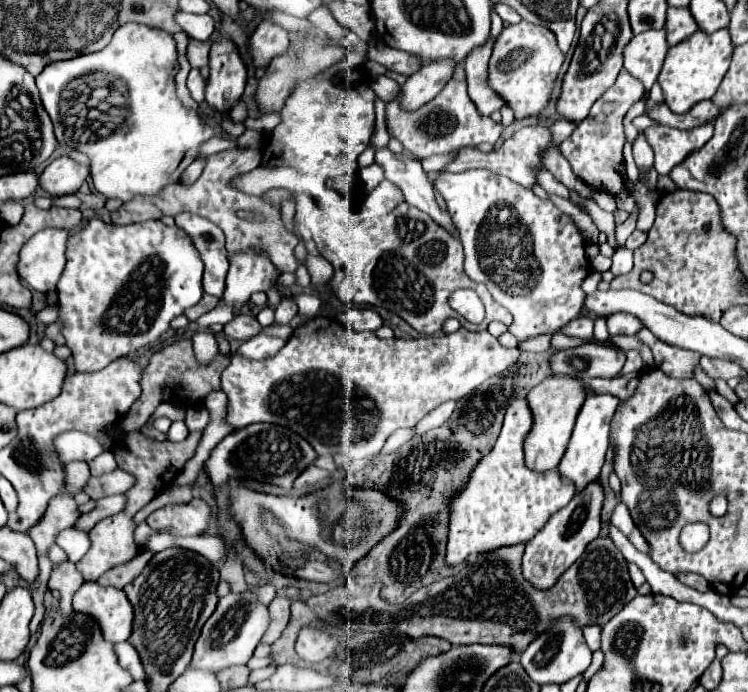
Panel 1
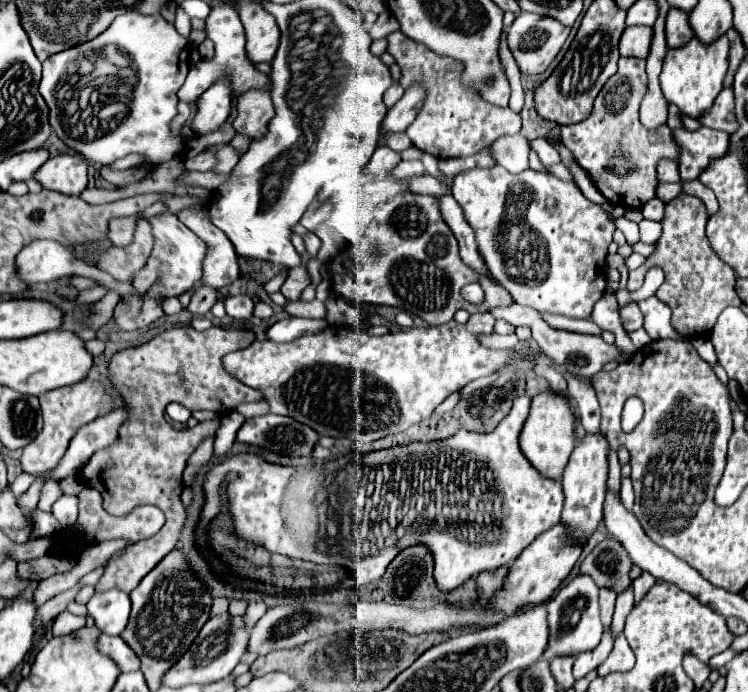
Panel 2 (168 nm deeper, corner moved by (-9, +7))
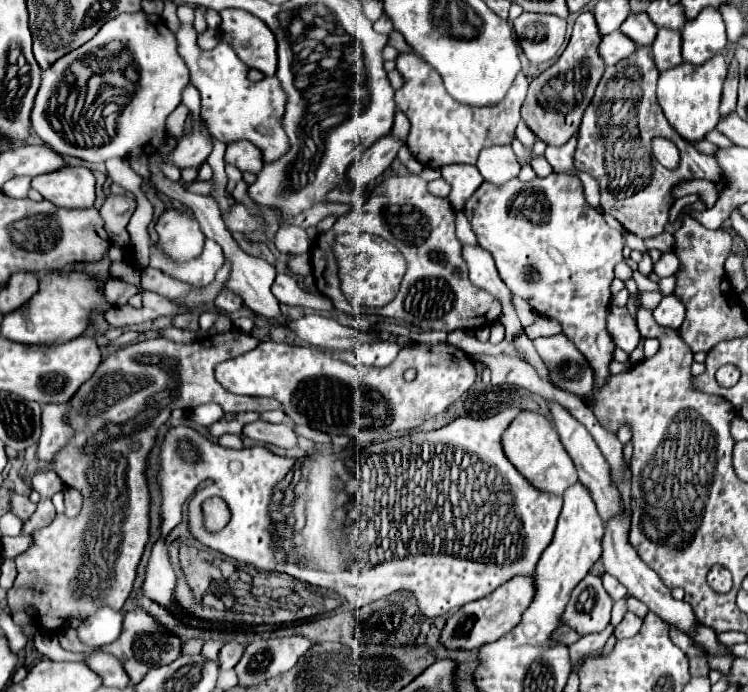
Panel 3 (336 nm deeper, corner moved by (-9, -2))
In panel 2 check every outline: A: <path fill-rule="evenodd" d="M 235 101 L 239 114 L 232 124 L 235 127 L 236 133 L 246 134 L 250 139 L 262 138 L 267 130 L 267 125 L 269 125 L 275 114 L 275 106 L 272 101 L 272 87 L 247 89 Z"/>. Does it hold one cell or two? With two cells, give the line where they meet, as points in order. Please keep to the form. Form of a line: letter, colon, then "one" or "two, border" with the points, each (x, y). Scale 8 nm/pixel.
A: one

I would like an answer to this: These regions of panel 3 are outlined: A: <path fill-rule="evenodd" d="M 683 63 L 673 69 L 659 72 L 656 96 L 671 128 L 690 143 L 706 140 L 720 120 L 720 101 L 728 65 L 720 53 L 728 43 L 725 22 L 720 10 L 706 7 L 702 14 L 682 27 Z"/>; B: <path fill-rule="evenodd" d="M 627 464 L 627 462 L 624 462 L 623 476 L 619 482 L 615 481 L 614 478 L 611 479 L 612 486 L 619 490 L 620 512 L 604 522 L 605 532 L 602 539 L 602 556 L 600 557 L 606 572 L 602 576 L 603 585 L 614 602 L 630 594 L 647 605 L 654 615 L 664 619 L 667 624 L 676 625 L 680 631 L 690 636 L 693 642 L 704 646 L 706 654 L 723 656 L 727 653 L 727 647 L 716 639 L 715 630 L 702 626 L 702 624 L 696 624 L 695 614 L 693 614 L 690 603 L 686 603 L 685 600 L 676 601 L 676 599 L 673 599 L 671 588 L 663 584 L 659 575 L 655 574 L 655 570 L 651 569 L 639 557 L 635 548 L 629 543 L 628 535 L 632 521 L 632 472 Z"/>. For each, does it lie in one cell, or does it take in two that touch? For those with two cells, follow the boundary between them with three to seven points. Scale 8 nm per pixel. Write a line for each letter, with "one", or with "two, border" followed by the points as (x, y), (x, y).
A: two, border (720, 53), (697, 65), (683, 62)
B: two, border (606, 572), (612, 574), (627, 589), (628, 593)

